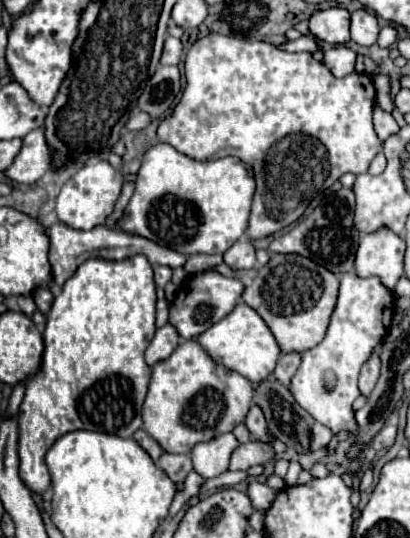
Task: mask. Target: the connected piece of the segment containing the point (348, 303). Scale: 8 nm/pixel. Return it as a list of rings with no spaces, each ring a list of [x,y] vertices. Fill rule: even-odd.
[[[353,270],[347,272],[341,278],[339,300],[325,338],[319,342],[319,346],[303,352],[301,366],[295,378],[291,378],[289,390],[295,402],[299,402],[303,410],[307,410],[317,422],[329,426],[333,432],[355,432],[357,428],[351,408],[355,402],[355,382],[361,366],[385,340],[387,328],[383,324],[383,312],[391,306],[393,294],[379,282],[379,278],[359,278]]]

